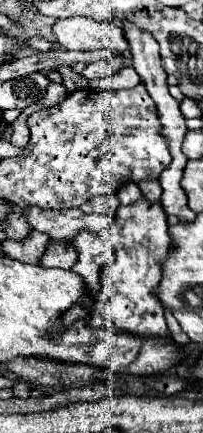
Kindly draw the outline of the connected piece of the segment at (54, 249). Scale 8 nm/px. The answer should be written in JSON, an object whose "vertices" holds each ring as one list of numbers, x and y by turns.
{"vertices":[[49,246,47,254,43,256,43,264,41,266,71,270,75,262,77,262,77,252,75,252,73,246,71,246,71,250,63,250,63,246]]}

